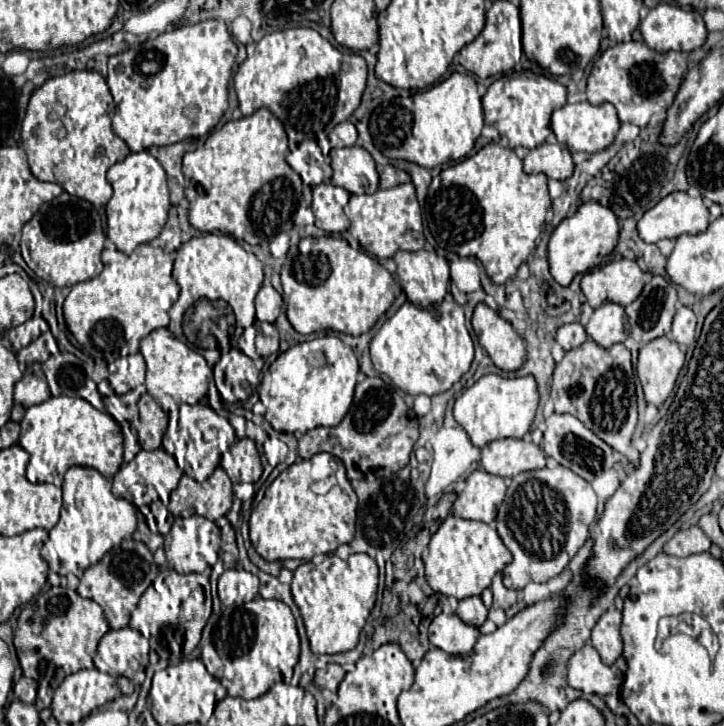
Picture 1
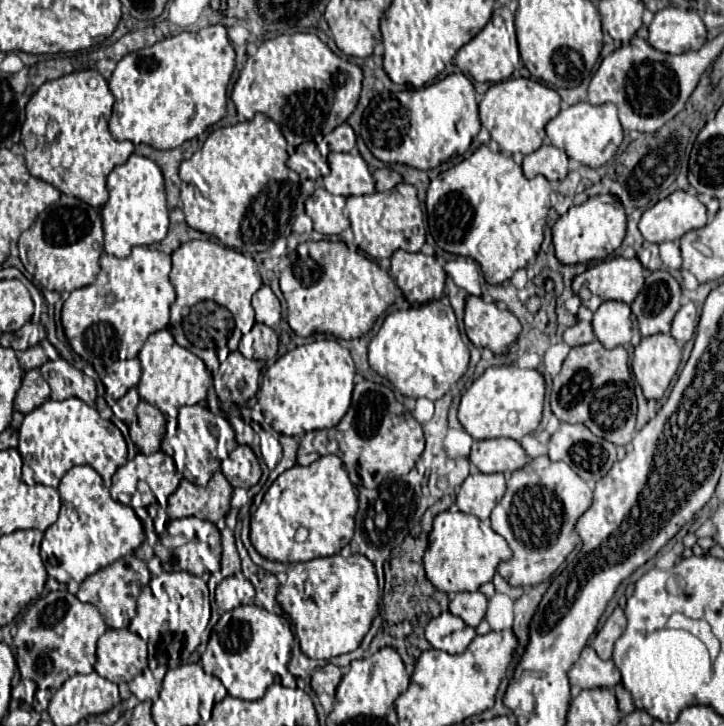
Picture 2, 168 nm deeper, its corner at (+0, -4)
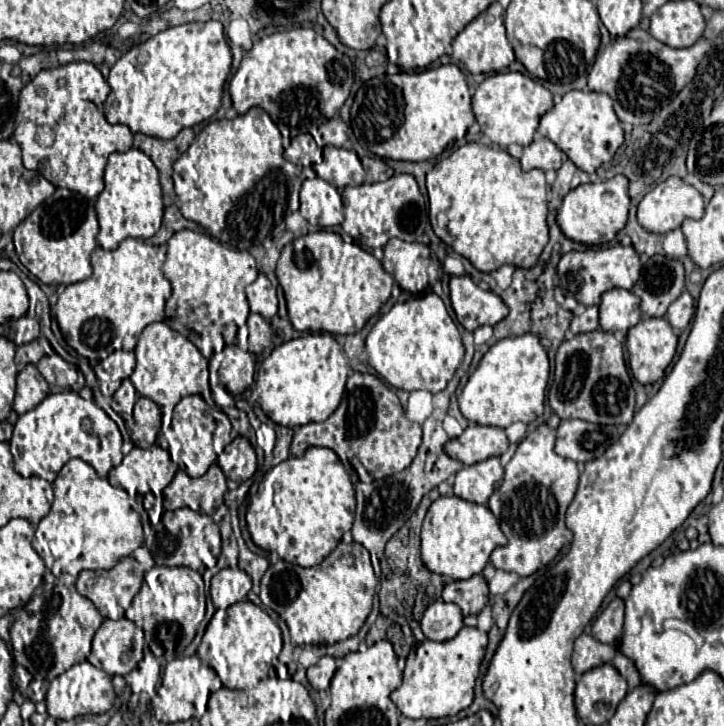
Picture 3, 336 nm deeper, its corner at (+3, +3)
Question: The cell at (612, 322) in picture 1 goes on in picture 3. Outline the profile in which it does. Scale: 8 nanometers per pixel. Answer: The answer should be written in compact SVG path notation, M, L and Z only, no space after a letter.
M614 288L610 292L604 292L600 302L600 328L604 332L632 328L630 318L636 310L636 304L640 304L638 296L634 296L628 290Z

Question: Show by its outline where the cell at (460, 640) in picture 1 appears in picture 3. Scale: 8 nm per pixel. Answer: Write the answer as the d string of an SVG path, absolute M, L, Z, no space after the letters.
M438 600L426 608L420 624L428 640L444 642L454 638L464 628L464 616L456 604L446 604Z

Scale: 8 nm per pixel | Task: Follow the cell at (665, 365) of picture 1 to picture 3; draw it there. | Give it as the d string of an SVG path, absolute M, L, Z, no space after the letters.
M642 318L628 330L628 364L640 384L654 384L664 378L676 354L678 336L664 318Z

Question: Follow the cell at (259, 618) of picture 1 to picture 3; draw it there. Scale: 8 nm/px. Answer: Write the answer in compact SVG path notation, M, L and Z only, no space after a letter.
M242 600L232 604L228 610L219 609L215 612L198 647L197 655L202 664L215 670L226 688L244 690L254 688L260 680L269 676L268 668L274 668L276 675L282 680L292 679L287 666L278 659L280 650L282 634L278 624L256 604L252 604L250 600Z

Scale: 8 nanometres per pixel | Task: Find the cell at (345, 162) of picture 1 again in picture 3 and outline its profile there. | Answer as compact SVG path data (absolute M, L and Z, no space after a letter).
M324 146L324 162L320 166L314 166L314 170L322 180L330 182L336 188L362 184L366 178L358 154L348 148Z

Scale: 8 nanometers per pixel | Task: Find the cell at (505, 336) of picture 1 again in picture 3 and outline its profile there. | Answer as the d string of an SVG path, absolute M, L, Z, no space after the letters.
M470 276L450 278L450 298L458 322L468 332L486 324L496 326L508 316L504 300L490 290L482 290Z

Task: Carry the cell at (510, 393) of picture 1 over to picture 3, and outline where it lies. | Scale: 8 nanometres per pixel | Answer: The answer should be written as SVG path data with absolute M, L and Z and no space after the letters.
M536 334L504 338L490 346L478 368L468 378L458 396L460 412L472 424L490 424L498 428L508 428L514 420L528 424L544 412L548 376L548 354Z

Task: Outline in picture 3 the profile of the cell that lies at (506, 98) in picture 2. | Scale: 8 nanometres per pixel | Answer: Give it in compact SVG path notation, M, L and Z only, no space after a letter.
M500 72L494 76L488 76L474 92L472 96L472 108L476 122L480 124L485 145L498 144L500 148L506 148L510 144L526 146L532 142L534 132L538 128L540 118L554 106L552 92L546 88L540 80L528 78L520 72Z

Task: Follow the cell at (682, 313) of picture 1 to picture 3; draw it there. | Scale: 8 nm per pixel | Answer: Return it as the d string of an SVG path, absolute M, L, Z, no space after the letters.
M684 290L684 292L680 294L680 298L670 304L670 308L668 308L668 312L666 312L666 320L670 322L672 328L684 330L684 328L692 322L692 318L694 318L694 300L692 300L692 296Z

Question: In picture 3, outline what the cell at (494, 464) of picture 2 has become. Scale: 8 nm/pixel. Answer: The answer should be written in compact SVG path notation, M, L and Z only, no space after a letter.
M470 424L462 436L452 438L446 444L446 452L452 458L458 458L462 464L476 464L492 456L502 456L508 450L510 442L506 432L496 426Z

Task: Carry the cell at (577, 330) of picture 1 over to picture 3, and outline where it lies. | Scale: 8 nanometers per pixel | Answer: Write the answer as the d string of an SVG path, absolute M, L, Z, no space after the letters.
M588 306L580 316L574 316L570 322L570 332L572 334L582 334L582 332L592 332L598 330L598 306Z

